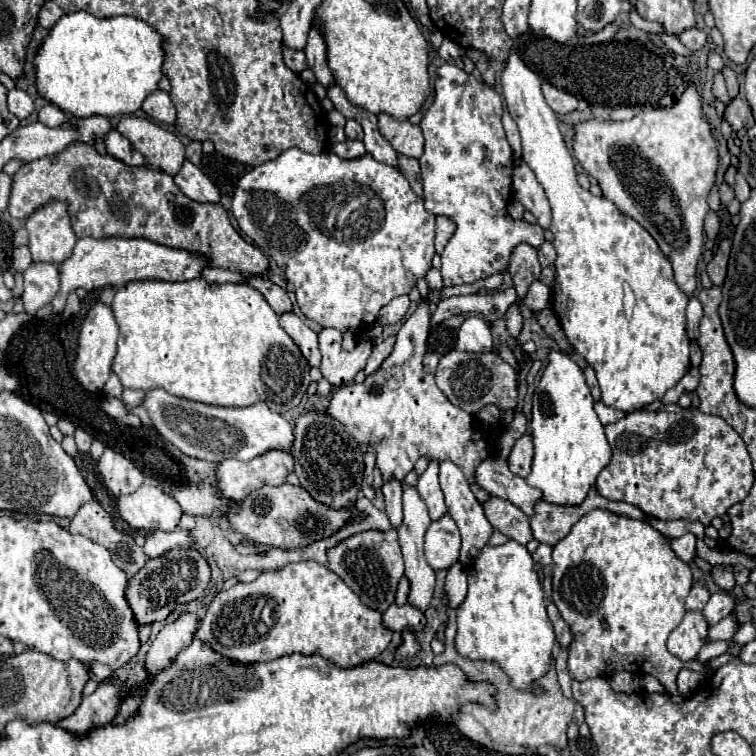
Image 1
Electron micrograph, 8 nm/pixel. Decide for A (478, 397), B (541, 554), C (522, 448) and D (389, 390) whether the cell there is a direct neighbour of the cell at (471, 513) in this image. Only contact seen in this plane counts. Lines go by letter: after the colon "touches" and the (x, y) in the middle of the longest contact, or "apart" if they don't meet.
A: apart
B: apart
C: apart
D: touches (460, 468)

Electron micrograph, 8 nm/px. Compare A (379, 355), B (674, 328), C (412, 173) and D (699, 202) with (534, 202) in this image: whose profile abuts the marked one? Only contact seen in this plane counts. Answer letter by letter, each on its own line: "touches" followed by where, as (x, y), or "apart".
A: apart
B: touches (541, 187)
C: apart
D: apart

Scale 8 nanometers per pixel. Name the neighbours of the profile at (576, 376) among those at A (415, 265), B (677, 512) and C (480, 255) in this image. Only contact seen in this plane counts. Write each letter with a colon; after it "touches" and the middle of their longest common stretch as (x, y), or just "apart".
A: apart
B: touches (611, 455)
C: apart

